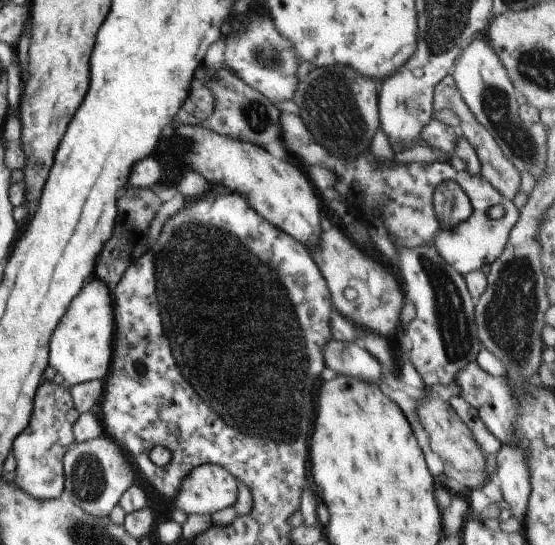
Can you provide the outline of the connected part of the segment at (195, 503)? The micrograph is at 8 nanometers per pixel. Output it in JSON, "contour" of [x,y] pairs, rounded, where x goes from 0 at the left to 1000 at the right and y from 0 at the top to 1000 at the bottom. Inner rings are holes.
{"contour":[[[366,851],[337,870],[310,917],[315,930],[339,945],[380,945],[422,928],[431,888],[402,855]]]}

